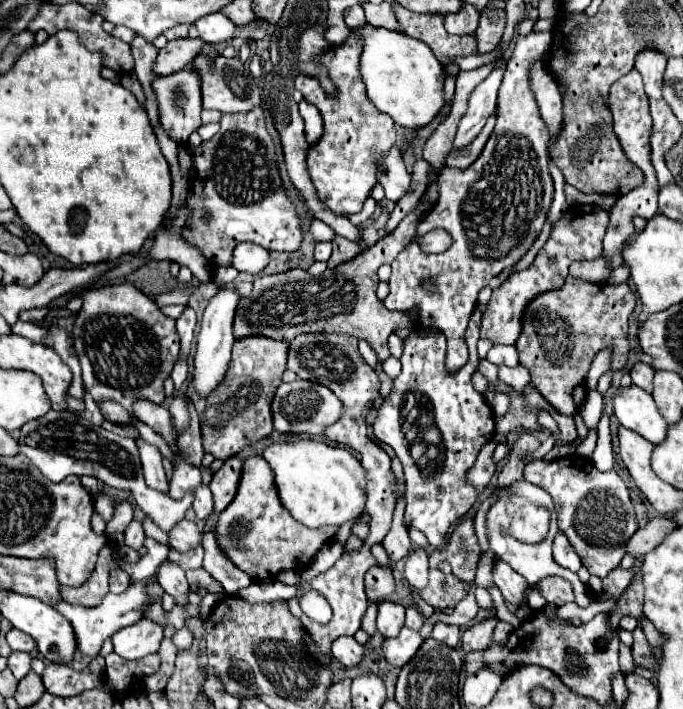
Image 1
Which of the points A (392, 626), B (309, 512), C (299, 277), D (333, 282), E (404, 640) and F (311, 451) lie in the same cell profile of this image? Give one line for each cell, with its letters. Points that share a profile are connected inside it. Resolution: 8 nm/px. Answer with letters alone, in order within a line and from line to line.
A
B F
C D
E

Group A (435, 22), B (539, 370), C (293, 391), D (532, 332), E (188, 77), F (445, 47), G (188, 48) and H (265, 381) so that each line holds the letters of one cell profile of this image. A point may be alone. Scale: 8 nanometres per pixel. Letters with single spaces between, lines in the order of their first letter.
A F
B D
C
E
G
H

